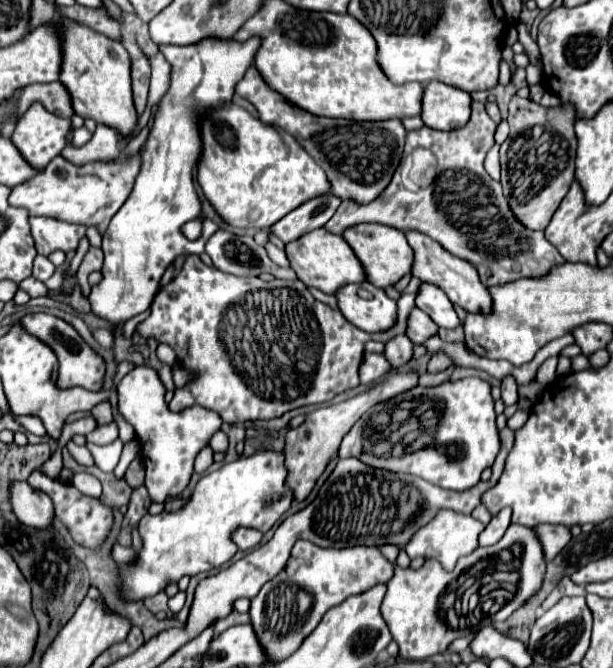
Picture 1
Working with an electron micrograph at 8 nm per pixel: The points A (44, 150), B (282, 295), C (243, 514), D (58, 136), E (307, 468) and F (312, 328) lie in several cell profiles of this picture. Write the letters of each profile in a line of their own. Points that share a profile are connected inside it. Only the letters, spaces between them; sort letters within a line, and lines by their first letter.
A D
B F
C
E

